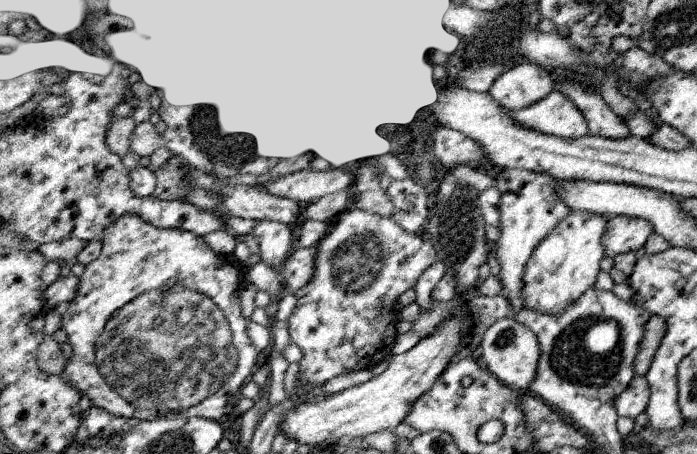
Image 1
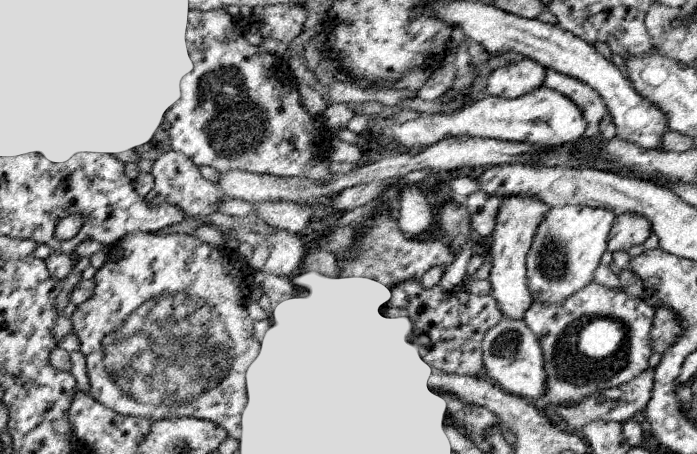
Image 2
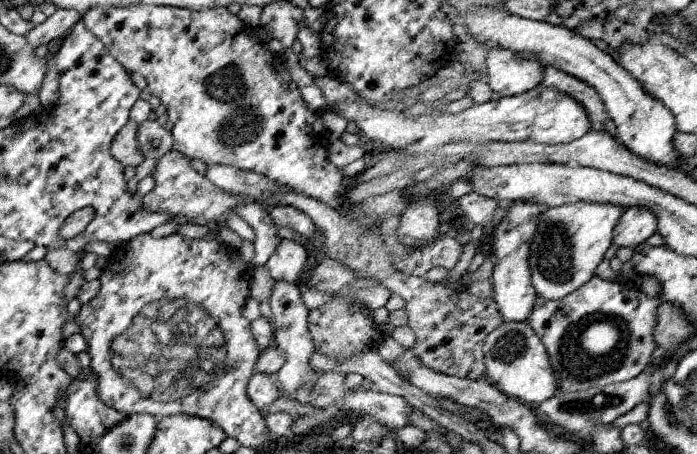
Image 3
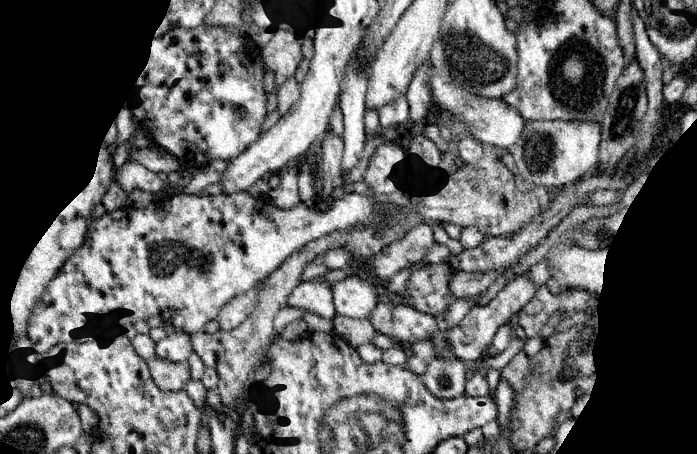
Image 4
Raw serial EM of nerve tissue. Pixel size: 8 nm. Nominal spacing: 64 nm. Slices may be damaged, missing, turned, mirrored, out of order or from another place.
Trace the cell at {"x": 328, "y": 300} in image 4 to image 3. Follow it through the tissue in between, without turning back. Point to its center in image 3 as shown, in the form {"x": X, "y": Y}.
{"x": 266, "y": 241}

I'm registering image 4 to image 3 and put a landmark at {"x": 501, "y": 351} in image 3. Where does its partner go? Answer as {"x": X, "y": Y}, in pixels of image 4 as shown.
{"x": 533, "y": 160}

